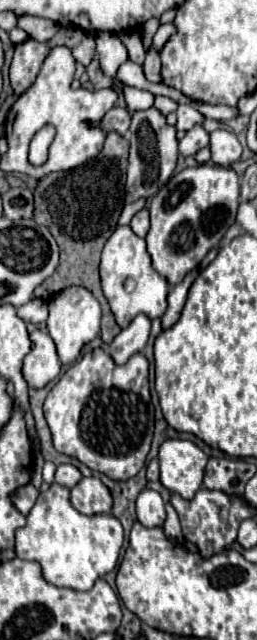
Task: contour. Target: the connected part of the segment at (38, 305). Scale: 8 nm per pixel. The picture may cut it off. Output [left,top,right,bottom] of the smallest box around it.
[19,299,47,323]

